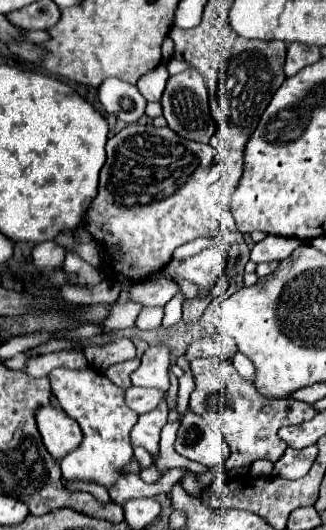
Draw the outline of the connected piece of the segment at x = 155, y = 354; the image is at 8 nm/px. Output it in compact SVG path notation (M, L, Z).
M165 345L149 347L141 357L141 367L131 375L133 385L169 391L169 349Z

